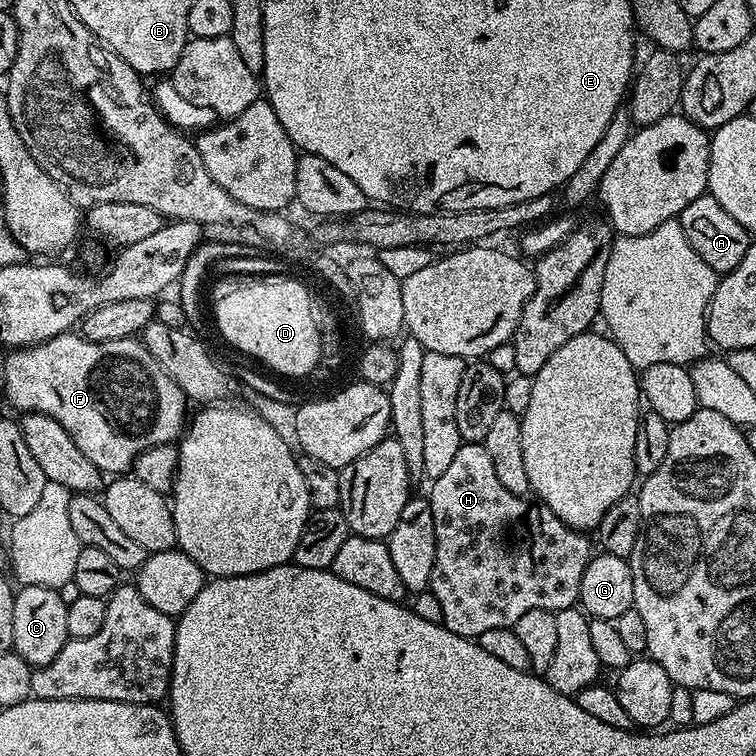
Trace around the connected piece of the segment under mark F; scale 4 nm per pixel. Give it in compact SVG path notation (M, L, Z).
M69 330L61 333L60 336L52 337L38 344L17 347L15 350L9 351L8 354L9 356L4 360L4 392L8 395L9 402L14 407L20 408L21 413L41 412L57 420L66 430L70 439L78 446L78 450L82 450L86 454L86 458L90 458L90 462L94 462L94 466L98 466L100 471L105 474L127 473L138 458L138 454L150 450L150 446L162 446L181 439L186 427L184 411L190 407L189 401L186 399L184 391L174 382L174 378L170 378L170 374L166 374L166 370L157 362L154 354L150 354L150 350L144 344L143 339L128 336L116 341L90 341L84 339L82 335L75 331Z

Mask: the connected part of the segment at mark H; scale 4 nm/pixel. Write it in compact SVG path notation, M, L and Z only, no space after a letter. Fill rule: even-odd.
M461 443L458 454L454 454L454 459L450 461L450 467L441 474L437 480L431 481L432 496L427 497L428 505L434 518L434 542L436 543L436 557L434 558L434 570L430 574L428 588L438 598L439 605L442 606L442 618L444 627L449 628L454 634L467 636L469 638L479 638L486 634L486 630L498 630L499 628L510 628L530 610L550 610L557 613L561 608L573 607L580 599L580 587L582 586L582 574L586 574L588 561L594 555L592 549L593 541L587 540L583 531L570 528L563 524L548 508L539 503L531 502L527 504L524 496L516 496L502 482L498 482L498 474L494 474L494 462L490 462L490 454L486 454L483 444Z

